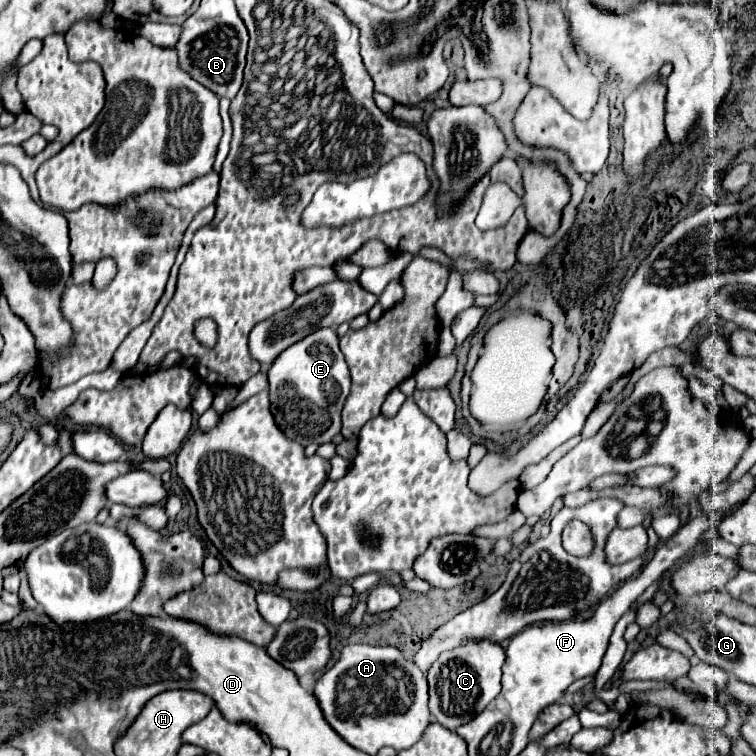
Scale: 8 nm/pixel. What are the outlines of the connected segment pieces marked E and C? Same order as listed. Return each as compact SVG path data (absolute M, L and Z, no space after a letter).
M316 330L280 354L270 370L270 412L286 438L308 446L330 442L340 434L340 412L350 394L350 372L334 330Z
M480 640L462 646L460 650L450 650L442 654L428 672L428 694L430 694L430 714L432 718L448 730L470 722L476 712L484 710L500 692L502 666L506 662L506 652L500 644Z

